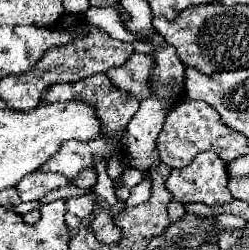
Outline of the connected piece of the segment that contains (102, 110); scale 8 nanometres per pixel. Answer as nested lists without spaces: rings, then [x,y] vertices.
[[[95,74],[91,78],[67,82],[67,84],[53,84],[43,94],[43,102],[65,102],[65,100],[85,100],[89,104],[95,104],[97,116],[105,124],[103,134],[111,136],[111,138],[115,138],[115,134],[119,134],[119,130],[123,130],[129,124],[129,120],[133,118],[133,114],[139,110],[139,100],[133,98],[131,94],[125,94],[125,90],[115,88],[115,84],[109,82],[109,78],[105,74]]]

